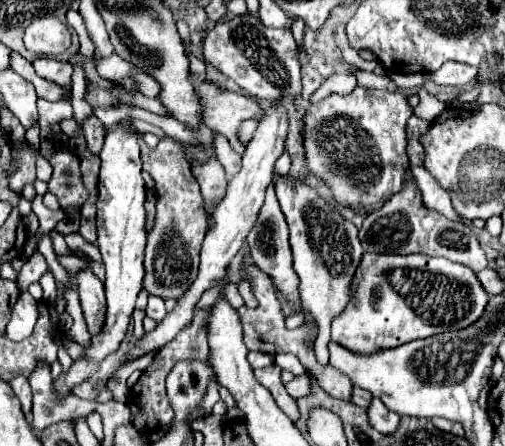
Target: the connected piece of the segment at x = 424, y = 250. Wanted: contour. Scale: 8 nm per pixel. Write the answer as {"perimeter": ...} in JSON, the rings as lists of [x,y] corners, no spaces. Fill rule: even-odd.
{"perimeter":[[[412,170],[406,172],[406,182],[398,194],[384,202],[380,210],[374,210],[364,218],[360,228],[360,242],[364,252],[378,252],[378,254],[412,254],[420,252],[426,256],[444,256],[448,260],[460,262],[470,266],[474,272],[480,272],[488,266],[486,254],[468,224],[452,222],[444,218],[440,212],[430,210],[422,202],[422,194],[412,178]]]}

